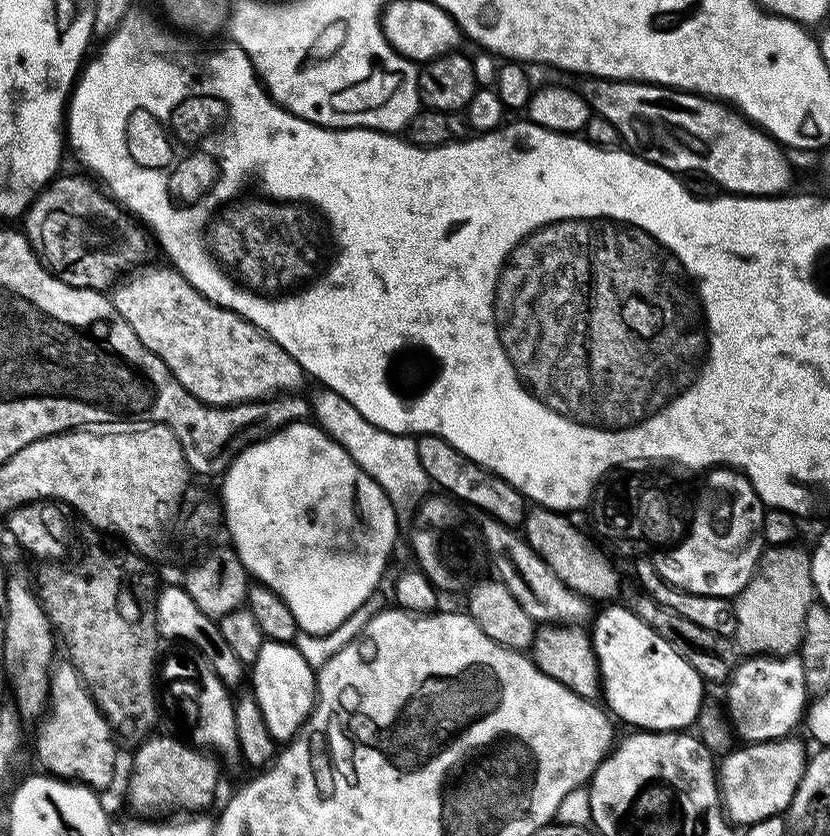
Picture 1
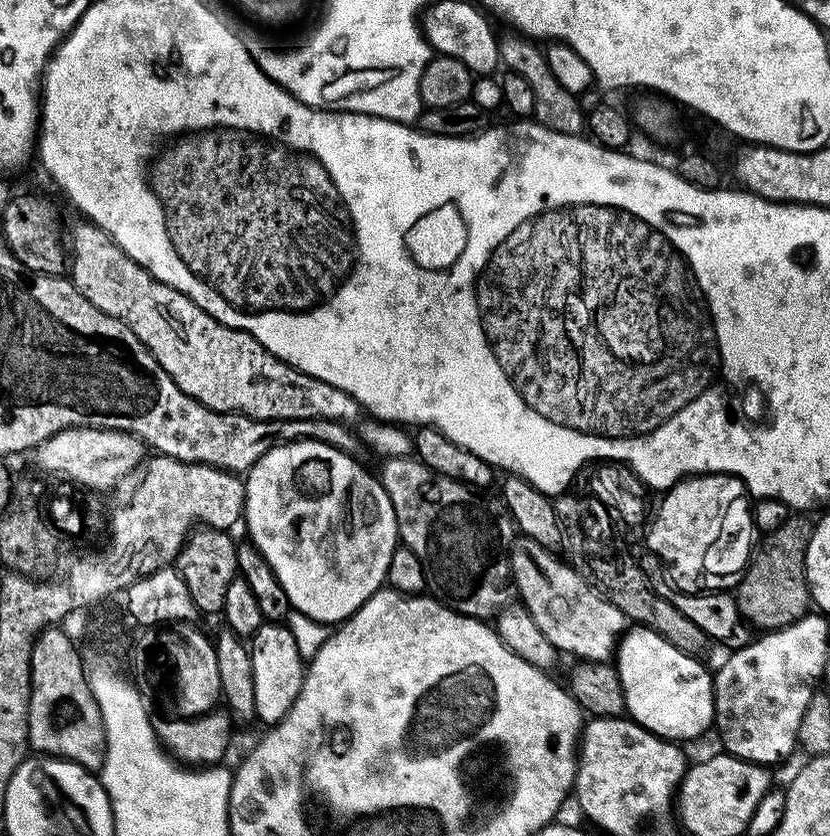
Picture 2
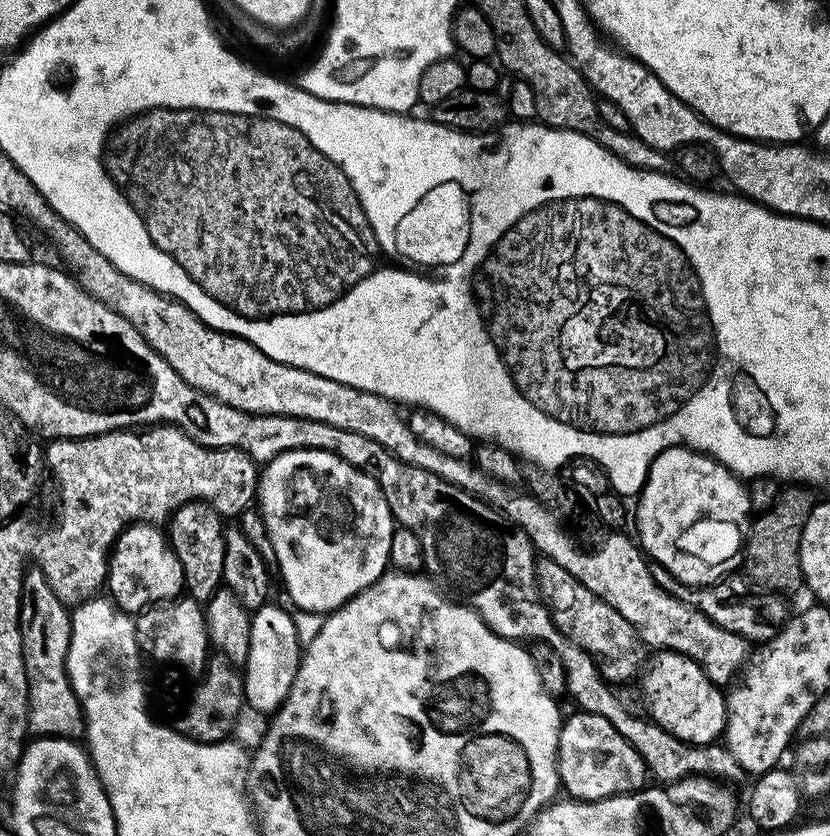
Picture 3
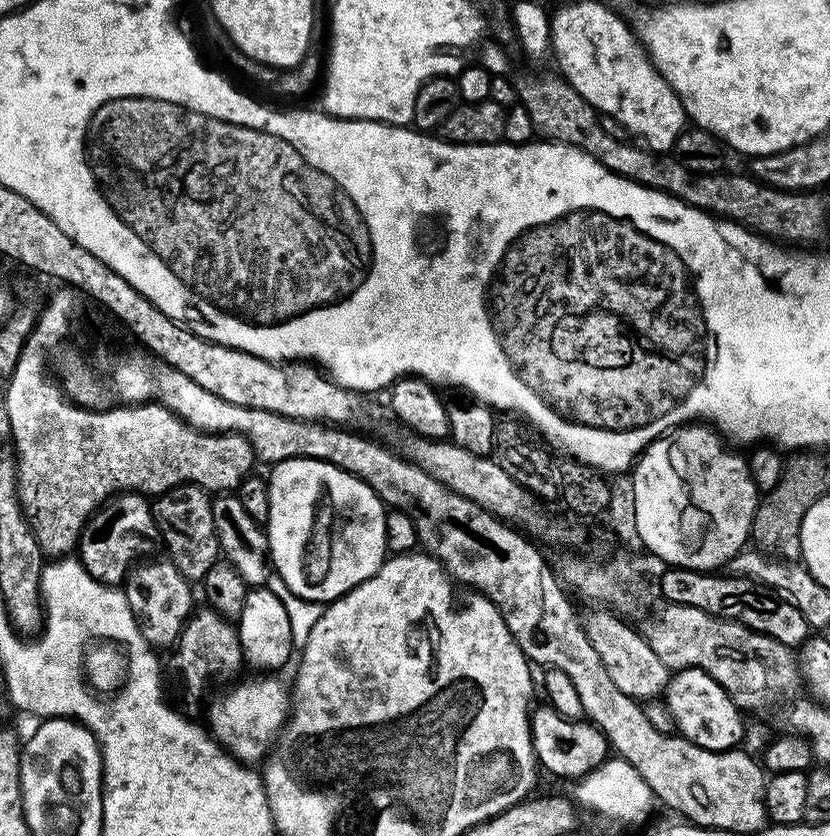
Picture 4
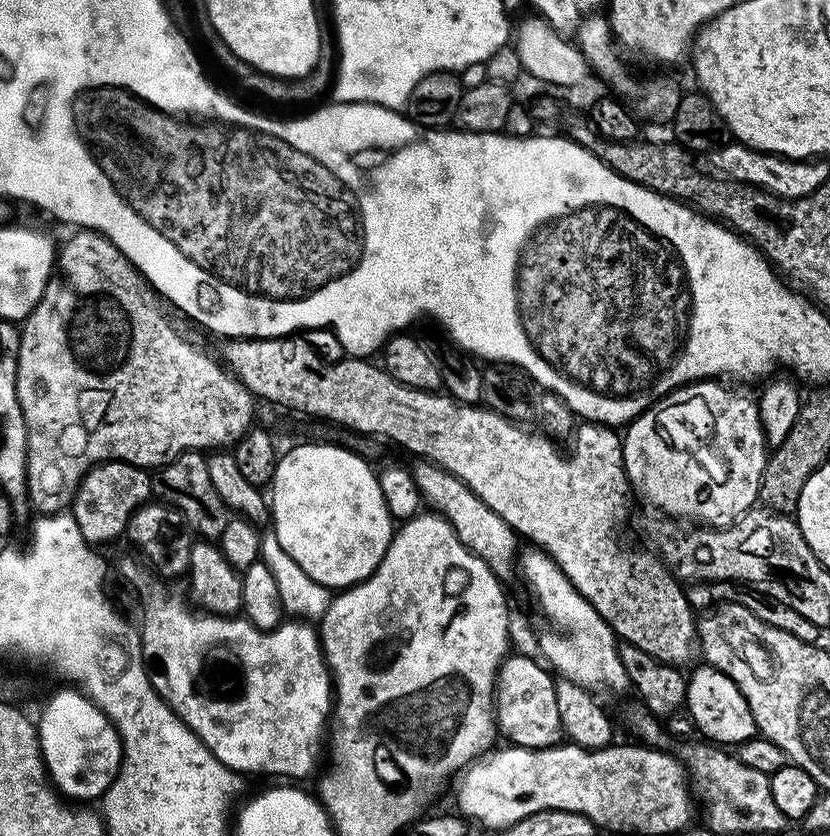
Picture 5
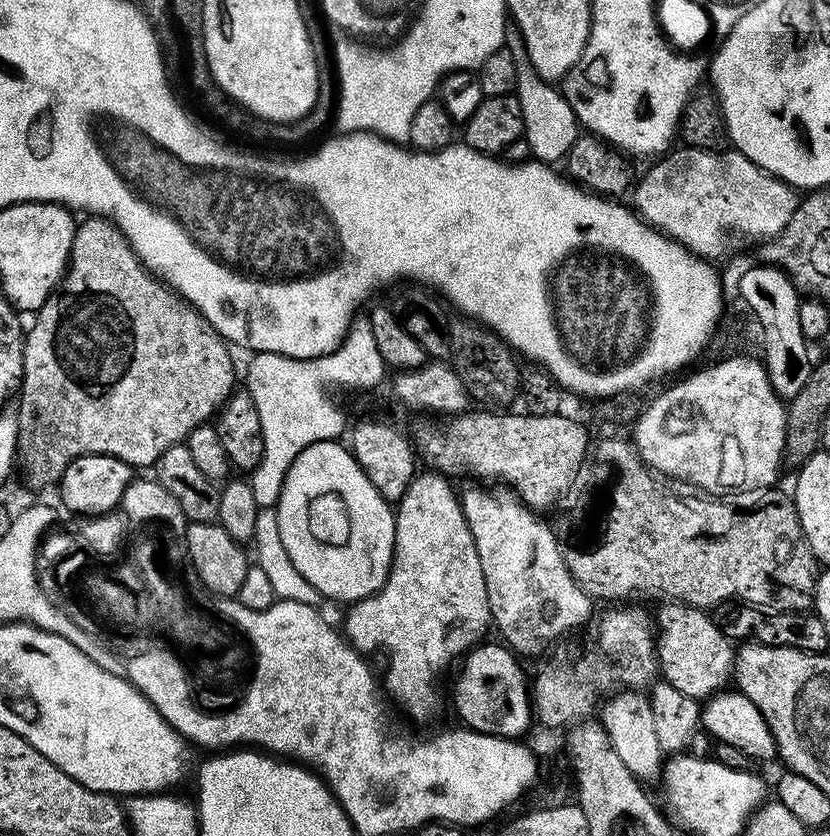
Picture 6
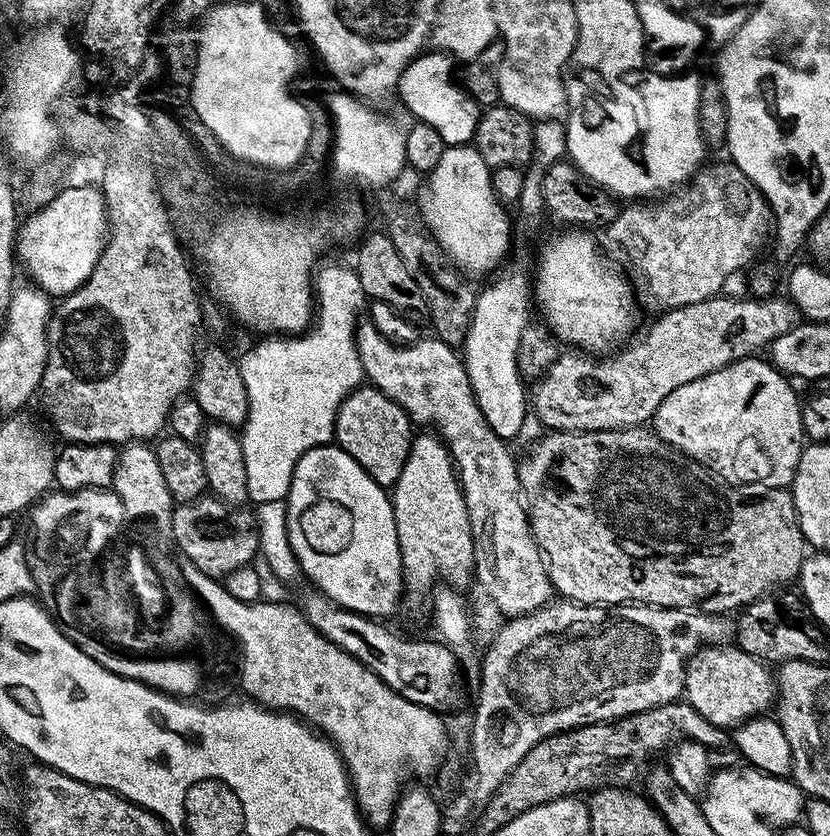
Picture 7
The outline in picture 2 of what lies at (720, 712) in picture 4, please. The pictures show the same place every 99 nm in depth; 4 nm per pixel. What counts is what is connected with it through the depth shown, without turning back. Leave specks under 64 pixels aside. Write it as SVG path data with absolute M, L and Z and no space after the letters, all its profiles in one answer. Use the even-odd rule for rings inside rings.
M632 626L620 637L614 653L614 667L621 682L624 695L624 711L637 724L655 736L663 736L673 742L696 740L707 728L713 727L715 698L713 696L713 673L703 668L695 656L688 656L678 646L674 646L665 636L654 629Z

